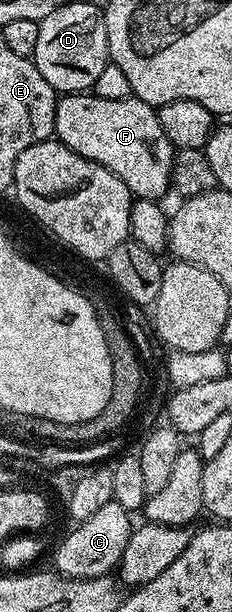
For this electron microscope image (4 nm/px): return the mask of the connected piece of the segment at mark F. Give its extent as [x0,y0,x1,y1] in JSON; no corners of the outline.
[54,94,177,201]

